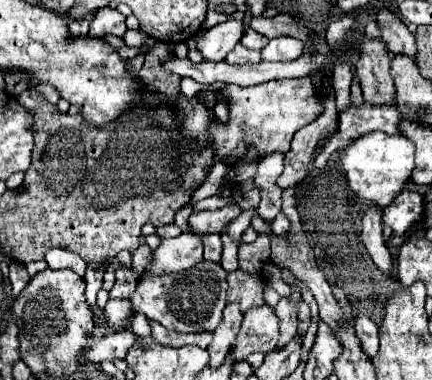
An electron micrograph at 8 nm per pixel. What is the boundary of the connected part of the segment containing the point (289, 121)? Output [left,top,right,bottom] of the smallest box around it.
[179,77,327,163]

